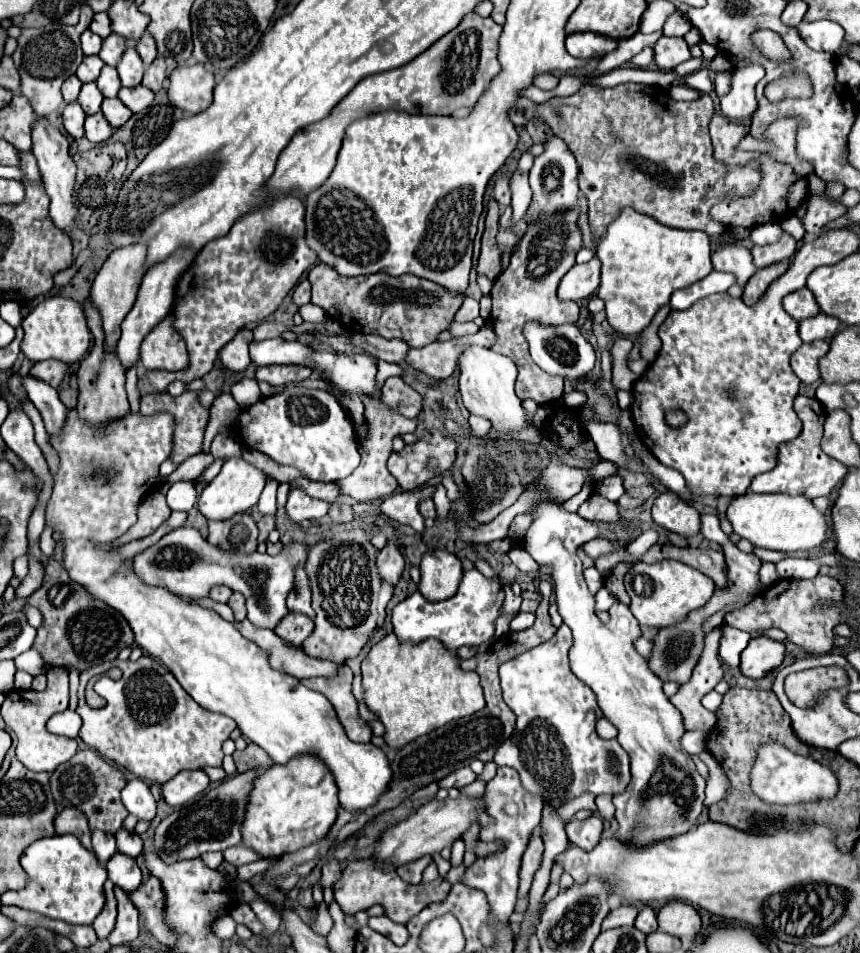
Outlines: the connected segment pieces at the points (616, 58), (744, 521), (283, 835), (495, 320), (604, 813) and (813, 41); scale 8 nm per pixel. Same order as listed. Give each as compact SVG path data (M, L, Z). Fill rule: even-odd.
M637 32L632 38L618 41L619 48L614 52L605 55L596 70L594 77L605 74L615 68L621 67L624 63L631 60L632 56L640 52L644 47L653 47L657 40L662 36L662 32L652 34L642 34Z
M754 494L732 498L728 506L728 520L740 538L750 540L754 546L762 546L778 552L804 552L816 548L826 538L826 518L812 506L808 498L788 494Z
M298 756L286 766L274 764L256 776L254 790L248 794L240 844L252 848L264 860L292 854L312 842L320 842L320 838L328 834L336 820L338 806L338 788L330 770L318 758Z
M578 208L554 214L550 218L542 218L528 226L518 250L510 258L510 266L496 278L492 296L492 311L490 319L496 334L496 344L492 350L499 354L506 354L516 364L518 376L515 392L520 400L532 398L538 404L548 404L562 398L562 380L540 372L534 364L529 352L528 342L522 334L524 324L528 320L538 320L544 324L576 324L580 316L580 308L576 302L560 302L556 296L558 282L566 274L568 268L574 266L574 256L582 248L580 228L576 224ZM534 256L540 258L540 266L534 266Z
M596 796L596 806L598 806L598 812L604 820L610 822L614 818L614 804L612 804L610 796Z
M818 20L818 22L802 22L798 26L802 40L812 50L822 50L830 54L840 54L844 44L844 30L832 20Z

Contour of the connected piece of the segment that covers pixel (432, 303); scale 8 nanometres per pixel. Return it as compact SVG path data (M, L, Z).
M316 264L308 272L312 284L312 304L326 310L328 318L340 322L348 332L378 334L382 338L400 338L408 342L410 348L422 348L448 328L454 314L458 312L464 296L444 290L444 286L418 276L388 276L386 272L376 272L370 276L340 276L328 264Z

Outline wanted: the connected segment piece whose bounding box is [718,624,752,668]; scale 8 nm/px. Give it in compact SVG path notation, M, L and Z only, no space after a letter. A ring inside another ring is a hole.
M724 624L724 634L720 640L720 658L724 664L728 664L730 668L738 668L740 666L740 654L742 650L748 646L748 640L752 636L748 632L736 630L732 626Z

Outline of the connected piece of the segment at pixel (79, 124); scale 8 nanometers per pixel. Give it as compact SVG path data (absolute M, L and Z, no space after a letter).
M78 102L68 104L68 106L64 108L62 118L64 118L64 128L66 128L66 132L68 132L72 138L82 138L82 136L84 136L84 118L86 118L86 114L84 114L84 110L80 108Z

